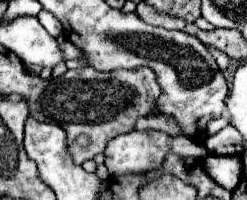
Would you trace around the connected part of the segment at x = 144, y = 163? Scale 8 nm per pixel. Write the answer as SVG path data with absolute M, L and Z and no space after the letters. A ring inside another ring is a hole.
M131 131L113 137L107 147L105 147L105 167L109 169L111 175L125 175L125 173L143 173L147 169L157 169L161 167L163 157L167 151L173 149L181 157L195 157L195 159L205 159L209 151L195 143L189 137L169 137L167 133L161 131Z

